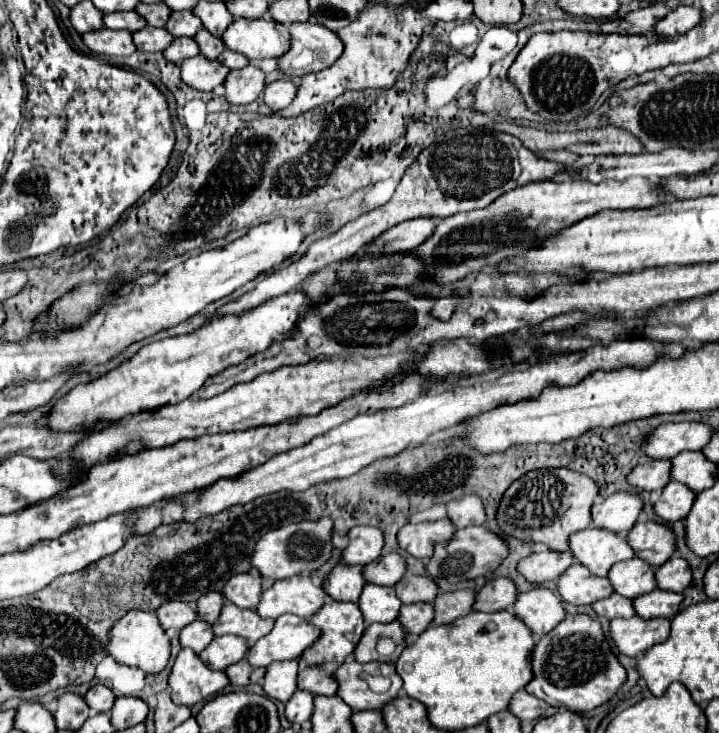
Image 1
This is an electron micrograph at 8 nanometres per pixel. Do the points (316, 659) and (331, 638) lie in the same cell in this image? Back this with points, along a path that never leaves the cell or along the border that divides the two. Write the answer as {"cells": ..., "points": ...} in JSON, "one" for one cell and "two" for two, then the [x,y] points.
{"cells":"one","points":[[320,646]]}

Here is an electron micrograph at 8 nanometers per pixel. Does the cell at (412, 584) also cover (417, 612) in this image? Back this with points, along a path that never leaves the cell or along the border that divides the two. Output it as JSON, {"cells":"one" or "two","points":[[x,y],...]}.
{"cells":"two","points":[[403,604],[409,605],[412,603],[432,602]]}

